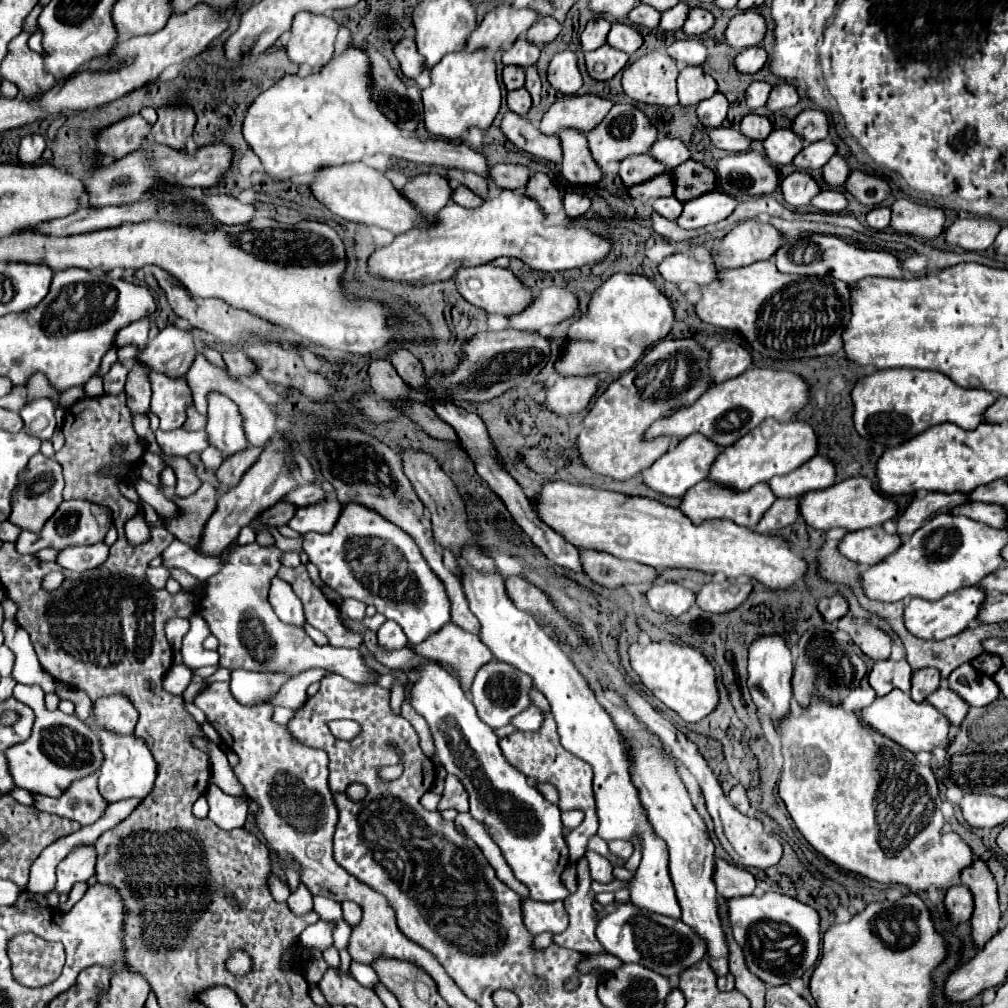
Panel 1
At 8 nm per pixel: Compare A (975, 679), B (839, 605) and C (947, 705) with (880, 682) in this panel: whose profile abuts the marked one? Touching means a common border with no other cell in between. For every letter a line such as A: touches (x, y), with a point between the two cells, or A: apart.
A: apart
B: apart
C: apart

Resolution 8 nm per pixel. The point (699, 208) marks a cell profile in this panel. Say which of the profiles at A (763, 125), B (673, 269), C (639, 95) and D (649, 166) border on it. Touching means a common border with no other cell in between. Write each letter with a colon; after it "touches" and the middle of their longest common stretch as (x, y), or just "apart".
A: apart
B: apart
C: apart
D: apart

